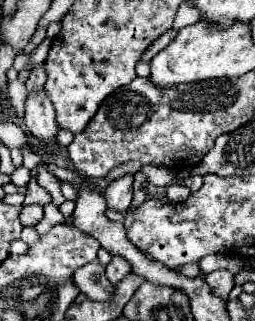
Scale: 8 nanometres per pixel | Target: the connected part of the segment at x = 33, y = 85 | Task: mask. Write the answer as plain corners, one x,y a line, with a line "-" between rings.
39,64
37,68
31,70
29,74
29,80
27,80
27,90
33,92
33,90
41,90
43,84
47,82
47,72
45,72
45,66

